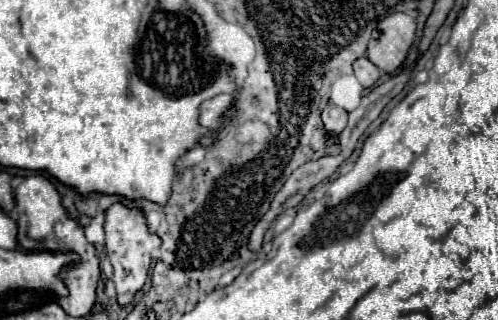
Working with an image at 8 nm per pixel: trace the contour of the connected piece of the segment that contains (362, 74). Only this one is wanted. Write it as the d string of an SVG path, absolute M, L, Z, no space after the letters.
M361 57L353 63L353 71L355 71L355 77L359 79L359 83L369 89L375 85L375 81L379 79L379 69L367 59L367 57Z

